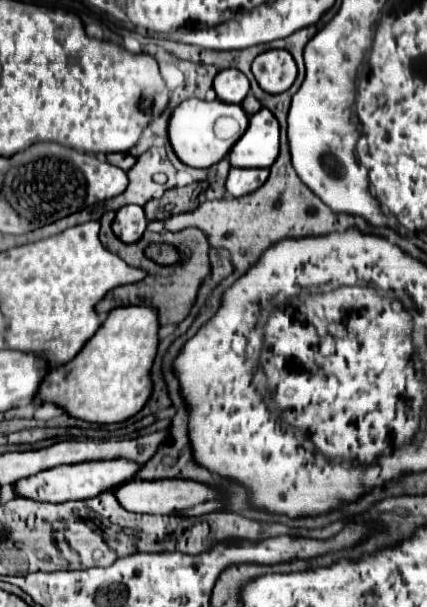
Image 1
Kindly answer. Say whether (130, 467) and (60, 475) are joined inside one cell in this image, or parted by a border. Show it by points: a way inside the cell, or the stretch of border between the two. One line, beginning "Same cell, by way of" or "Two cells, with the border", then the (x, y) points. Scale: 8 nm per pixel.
Same cell, by way of (95, 473)

